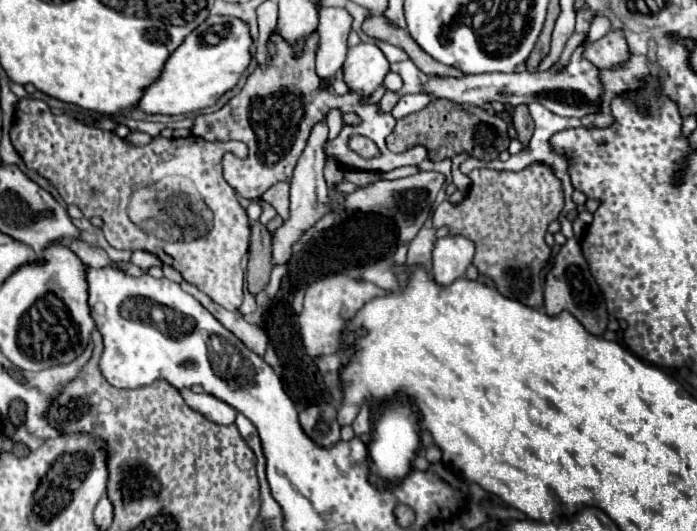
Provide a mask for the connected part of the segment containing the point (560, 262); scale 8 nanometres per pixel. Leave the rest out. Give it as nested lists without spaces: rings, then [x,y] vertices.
[[[570,238],[554,256],[552,268],[548,270],[546,282],[544,282],[544,308],[546,308],[546,314],[558,314],[562,310],[568,310],[588,332],[596,336],[602,336],[608,326],[606,300],[596,284],[596,278],[590,272],[590,266],[582,254],[582,248],[578,252],[578,238]]]

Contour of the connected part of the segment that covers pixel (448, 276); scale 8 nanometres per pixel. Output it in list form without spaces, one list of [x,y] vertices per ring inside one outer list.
[[[444,236],[434,246],[432,276],[438,284],[452,284],[464,276],[468,264],[474,258],[476,244],[466,236]]]

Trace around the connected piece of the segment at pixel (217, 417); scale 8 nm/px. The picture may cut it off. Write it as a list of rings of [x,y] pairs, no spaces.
[[[182,388],[180,394],[182,394],[182,398],[186,400],[186,404],[192,410],[200,412],[202,416],[206,416],[208,420],[212,420],[216,424],[232,424],[234,418],[236,418],[236,412],[234,412],[234,408],[230,404],[222,402],[220,398],[216,398],[216,396],[208,394],[208,392],[196,394],[190,388]]]

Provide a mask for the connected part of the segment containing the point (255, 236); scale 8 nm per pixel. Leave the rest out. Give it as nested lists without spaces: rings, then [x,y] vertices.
[[[254,222],[252,224],[252,238],[250,238],[250,250],[248,250],[248,290],[252,294],[258,294],[266,288],[270,280],[270,232],[264,224]]]

